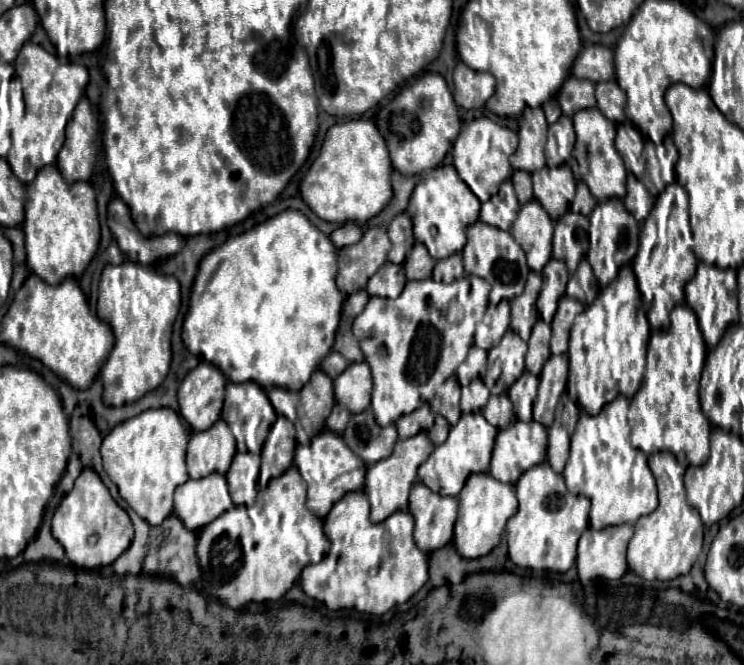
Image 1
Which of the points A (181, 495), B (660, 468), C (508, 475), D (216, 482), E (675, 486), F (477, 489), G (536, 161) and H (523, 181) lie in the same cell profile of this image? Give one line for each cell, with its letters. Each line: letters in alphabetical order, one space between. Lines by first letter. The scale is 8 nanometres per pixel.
A D
B E
C
F
G
H

